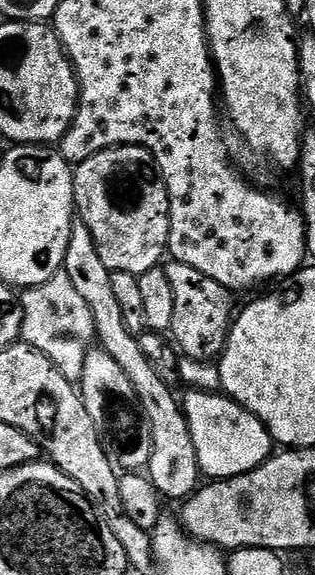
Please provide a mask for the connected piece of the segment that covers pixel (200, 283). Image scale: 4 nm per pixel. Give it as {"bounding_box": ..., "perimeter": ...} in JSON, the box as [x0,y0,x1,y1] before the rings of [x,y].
{"bounding_box":[166,262,233,361],"perimeter":[[[174,262],[166,265],[169,286],[173,286],[173,322],[170,335],[173,344],[184,357],[199,361],[214,361],[222,356],[227,334],[233,323],[232,293],[225,286],[205,278],[201,270]]]}

